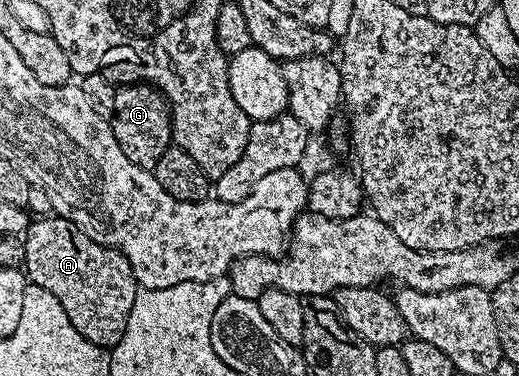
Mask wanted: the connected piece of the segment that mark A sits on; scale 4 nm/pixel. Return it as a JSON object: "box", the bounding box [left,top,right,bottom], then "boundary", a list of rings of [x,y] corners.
{"box":[24,214,140,350],"boundary":[[[51,214],[41,218],[31,219],[30,225],[24,233],[26,242],[26,263],[24,271],[29,283],[48,290],[64,306],[64,314],[68,314],[68,322],[88,338],[96,346],[107,350],[113,349],[120,342],[124,330],[128,326],[128,314],[132,314],[132,302],[136,302],[136,294],[140,285],[132,274],[132,266],[128,266],[128,258],[115,248],[106,248],[100,242],[88,238],[84,230],[76,227],[71,220]]]}

